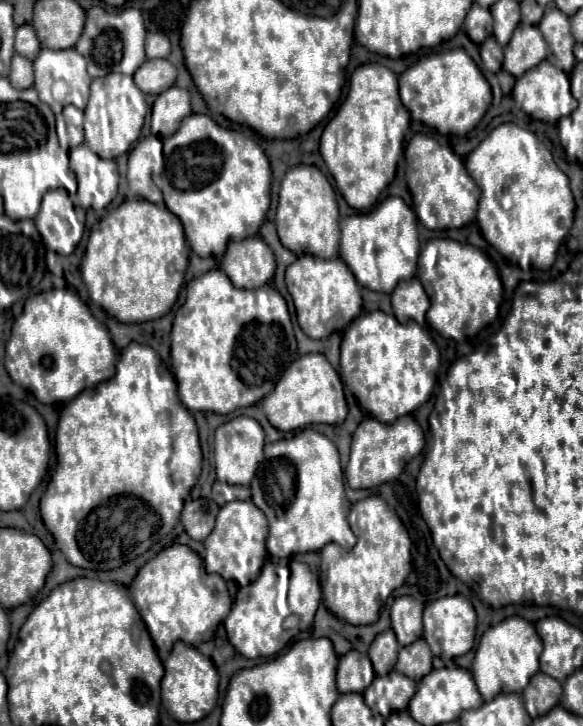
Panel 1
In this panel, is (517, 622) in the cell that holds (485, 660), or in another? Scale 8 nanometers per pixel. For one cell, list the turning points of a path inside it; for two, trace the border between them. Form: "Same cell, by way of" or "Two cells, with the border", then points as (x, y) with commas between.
Same cell, by way of (485, 647)

